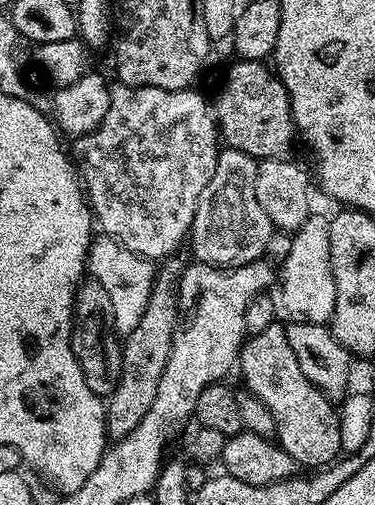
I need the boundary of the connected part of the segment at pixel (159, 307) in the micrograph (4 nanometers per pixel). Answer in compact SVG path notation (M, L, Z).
M169 260L165 266L156 271L151 300L147 304L147 312L143 320L123 342L121 351L121 375L117 378L117 386L107 398L105 428L108 437L120 440L128 436L147 416L151 404L155 404L155 392L159 392L159 380L163 376L163 368L167 364L167 356L173 343L173 329L177 327L179 311L177 309L177 282L181 279L182 263Z

